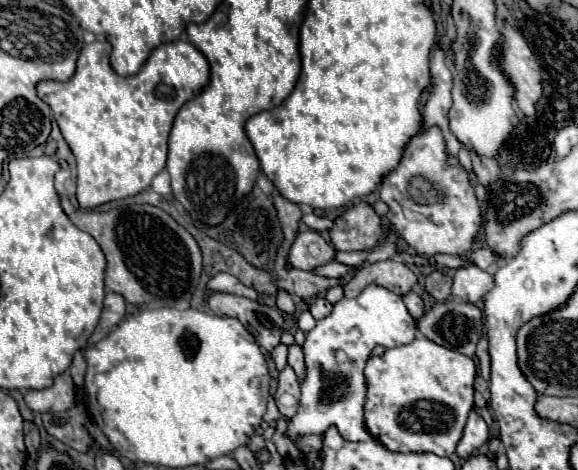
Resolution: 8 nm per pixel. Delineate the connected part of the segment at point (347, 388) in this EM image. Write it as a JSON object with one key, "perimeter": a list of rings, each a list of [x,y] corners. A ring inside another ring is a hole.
{"perimeter":[[[370,284],[356,298],[342,298],[334,304],[334,310],[318,320],[316,328],[306,334],[304,362],[306,380],[300,384],[300,408],[288,422],[288,436],[300,434],[324,434],[330,426],[336,426],[344,440],[368,440],[364,430],[364,366],[374,346],[396,348],[414,340],[416,320],[406,310],[402,296],[390,292],[384,286]]]}

